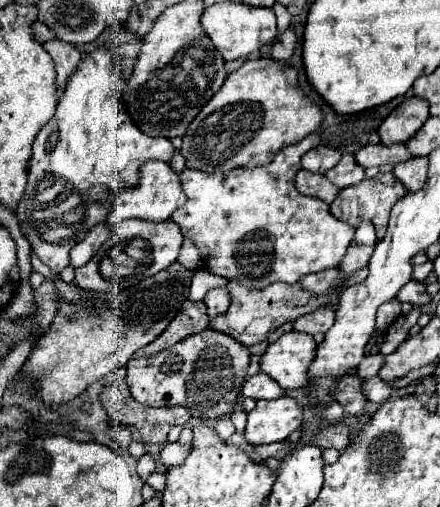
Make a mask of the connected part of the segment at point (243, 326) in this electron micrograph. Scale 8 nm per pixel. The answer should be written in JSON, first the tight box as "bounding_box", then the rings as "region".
{"bounding_box":[208,279,340,347],"region":[[[228,279],[228,291],[230,291],[230,307],[226,313],[210,319],[208,327],[216,329],[220,333],[226,333],[230,337],[234,337],[238,343],[242,343],[244,347],[250,347],[250,335],[266,335],[276,331],[280,325],[288,323],[288,321],[296,321],[302,315],[308,315],[320,307],[330,307],[332,311],[338,309],[338,301],[340,301],[340,291],[332,289],[326,291],[322,295],[312,295],[302,291],[302,287],[296,285],[284,285],[284,283],[276,283],[276,285],[268,285],[264,289],[248,289],[238,285],[234,279]]]}

